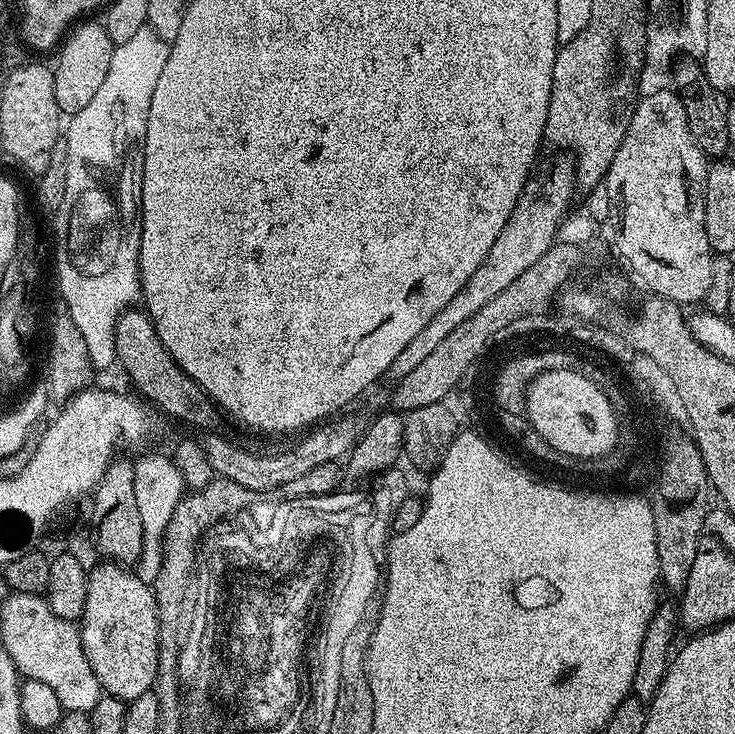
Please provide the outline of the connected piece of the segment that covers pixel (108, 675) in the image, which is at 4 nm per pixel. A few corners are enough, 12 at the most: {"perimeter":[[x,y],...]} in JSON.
{"perimeter":[[135,571],[88,572],[78,627],[101,689],[153,691],[160,619]]}

